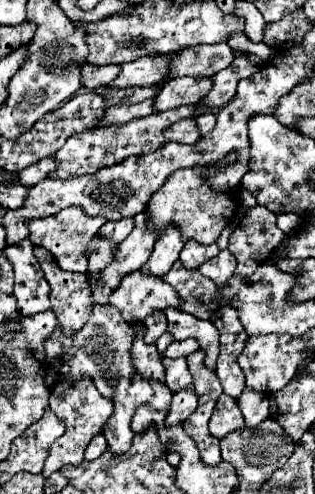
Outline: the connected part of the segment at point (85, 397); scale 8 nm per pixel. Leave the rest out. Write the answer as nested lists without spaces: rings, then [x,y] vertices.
[[[83,375],[77,381],[67,377],[67,381],[71,385],[69,389],[51,389],[51,397],[49,397],[49,407],[65,423],[65,433],[49,447],[49,455],[47,455],[45,467],[43,467],[43,475],[45,477],[49,477],[51,473],[59,471],[63,465],[79,465],[83,461],[85,447],[89,445],[93,435],[101,433],[103,425],[113,415],[113,401],[103,397],[97,391],[97,387],[95,387],[91,377]]]

